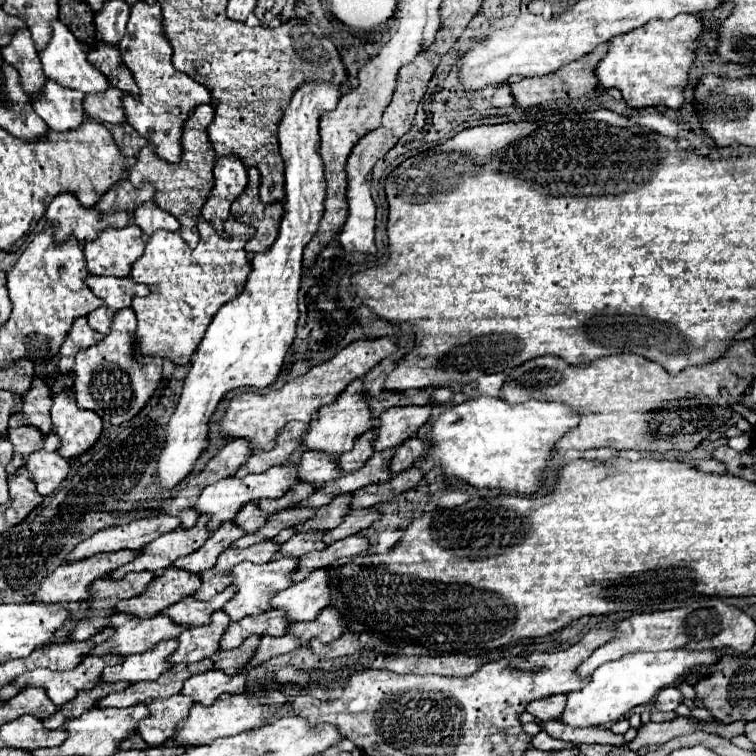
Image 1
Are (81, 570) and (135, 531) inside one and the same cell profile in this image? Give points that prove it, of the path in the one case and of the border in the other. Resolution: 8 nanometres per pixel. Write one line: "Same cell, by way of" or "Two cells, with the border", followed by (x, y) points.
Two cells, with the border (66, 563), (74, 563), (97, 553), (122, 550), (137, 551)

